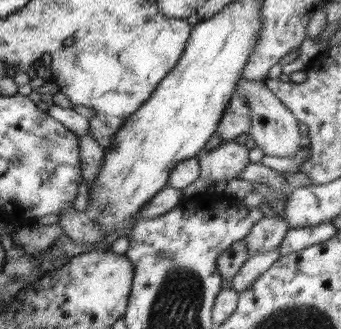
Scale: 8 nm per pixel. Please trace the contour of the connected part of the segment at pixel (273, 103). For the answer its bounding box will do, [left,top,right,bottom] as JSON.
[235,78,302,157]

